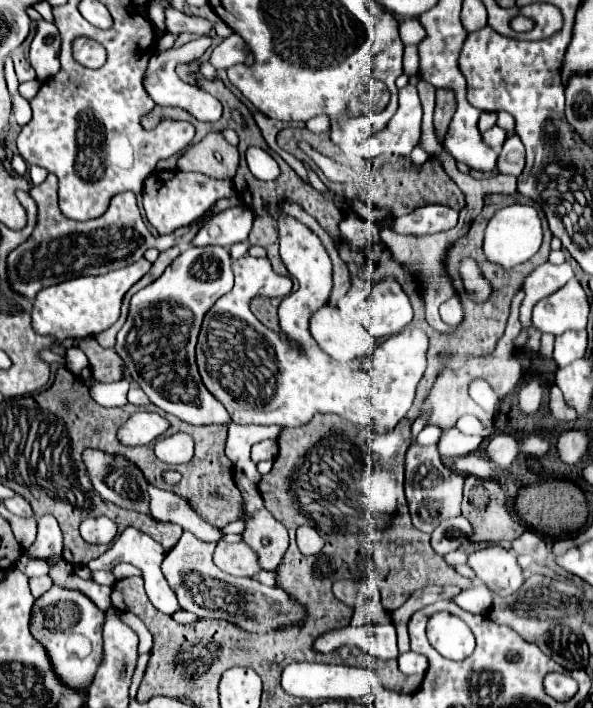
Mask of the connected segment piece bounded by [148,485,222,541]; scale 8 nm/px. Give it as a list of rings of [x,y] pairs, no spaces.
[[[154,485],[148,487],[148,493],[150,493],[150,509],[156,519],[178,523],[182,529],[192,531],[198,539],[204,539],[204,541],[222,539],[220,527],[214,527],[212,523],[204,521],[200,513],[196,513],[196,509],[190,507],[190,503],[184,497],[174,495],[172,491],[158,489]]]

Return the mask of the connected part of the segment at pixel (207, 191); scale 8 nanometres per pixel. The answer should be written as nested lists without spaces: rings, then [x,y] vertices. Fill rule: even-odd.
[[[154,171],[146,177],[144,189],[142,189],[142,205],[146,211],[148,221],[156,227],[160,235],[172,233],[178,227],[190,225],[196,219],[200,219],[218,199],[236,195],[232,181],[222,181],[214,177],[206,177],[198,171]]]

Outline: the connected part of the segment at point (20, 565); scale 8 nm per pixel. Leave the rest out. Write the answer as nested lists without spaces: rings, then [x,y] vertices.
[[[20,557],[18,563],[14,565],[18,571],[22,571],[28,577],[42,577],[48,573],[48,563],[42,559],[28,559],[28,557]]]

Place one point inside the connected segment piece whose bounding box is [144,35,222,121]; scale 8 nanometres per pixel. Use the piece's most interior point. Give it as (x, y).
(162, 83)

